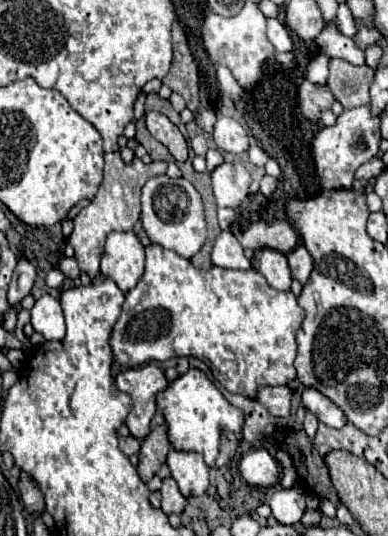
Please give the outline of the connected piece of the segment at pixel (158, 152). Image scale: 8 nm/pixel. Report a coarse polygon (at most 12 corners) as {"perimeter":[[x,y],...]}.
{"perimeter":[[145,121],[137,123],[135,139],[153,161],[171,161],[167,147],[149,135]]}

